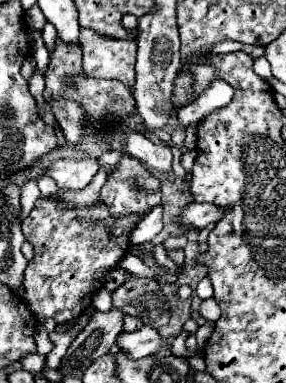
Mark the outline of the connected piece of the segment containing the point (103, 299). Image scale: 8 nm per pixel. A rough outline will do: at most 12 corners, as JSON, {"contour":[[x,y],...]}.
{"contour":[[101,288],[92,305],[101,312],[112,308],[112,293]]}

